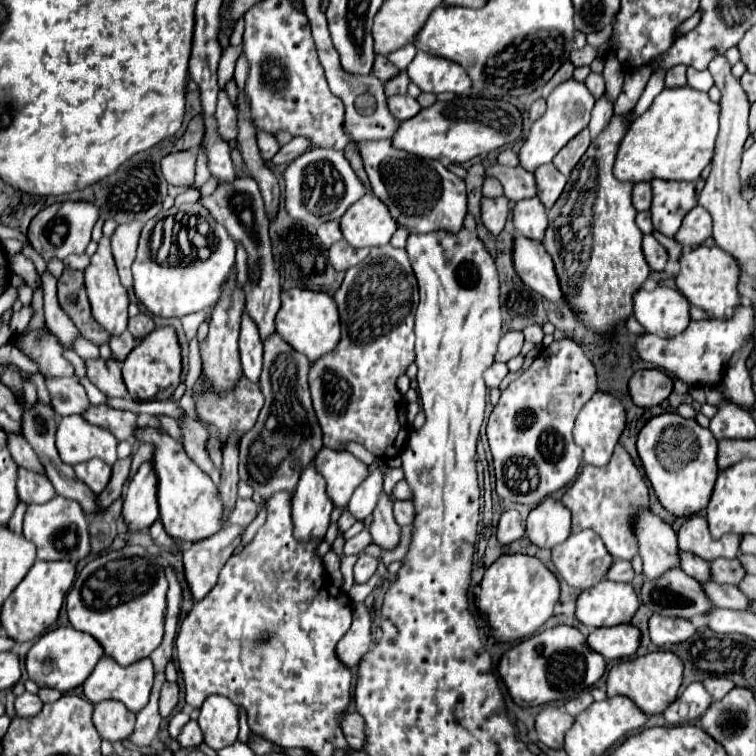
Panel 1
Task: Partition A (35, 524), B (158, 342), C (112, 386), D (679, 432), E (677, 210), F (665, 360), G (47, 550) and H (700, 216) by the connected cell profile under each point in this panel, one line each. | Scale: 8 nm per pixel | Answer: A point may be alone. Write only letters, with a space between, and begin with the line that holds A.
A G
B
C
D
E
F
H

